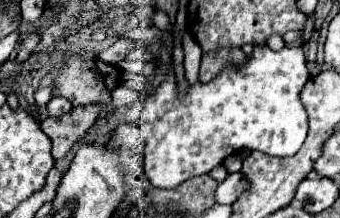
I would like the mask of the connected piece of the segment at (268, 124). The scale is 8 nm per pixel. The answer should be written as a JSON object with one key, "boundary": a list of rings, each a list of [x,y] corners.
{"boundary":[[[253,45],[253,53],[243,65],[229,63],[209,83],[197,81],[195,85],[189,85],[185,95],[179,95],[175,69],[169,67],[161,85],[141,101],[139,129],[145,139],[143,169],[148,179],[151,179],[151,185],[159,189],[173,189],[191,177],[205,175],[211,169],[223,165],[229,155],[239,153],[241,149],[263,151],[275,157],[295,155],[303,145],[309,129],[307,113],[299,99],[307,79],[309,69],[302,46],[286,46],[281,51],[271,51],[267,45]]]}

